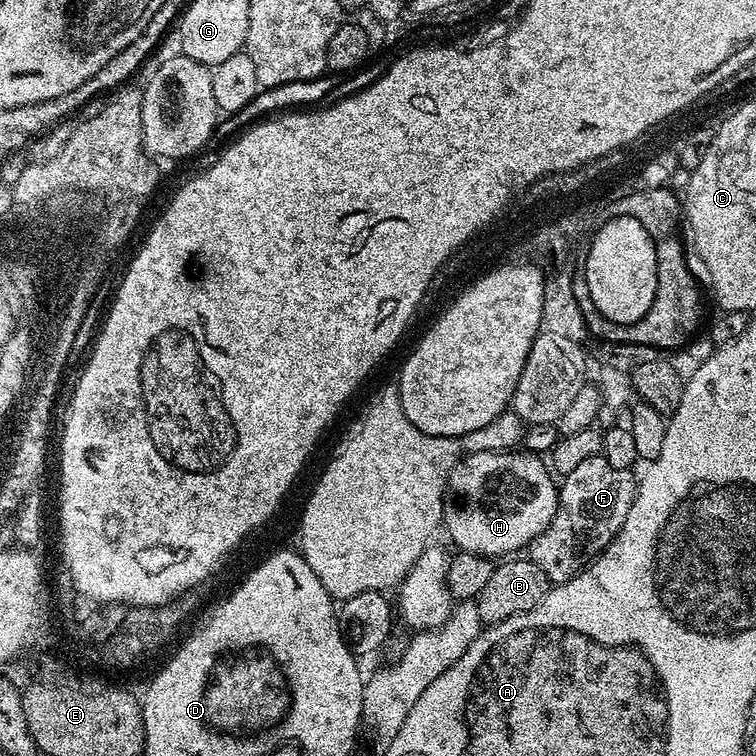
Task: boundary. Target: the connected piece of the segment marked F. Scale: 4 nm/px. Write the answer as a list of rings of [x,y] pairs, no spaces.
[[[601,454],[578,462],[578,466],[559,481],[560,497],[554,518],[526,549],[527,559],[542,566],[549,585],[565,584],[574,578],[616,537],[636,497],[638,480],[632,475],[633,469],[618,470],[618,466],[610,466]]]

